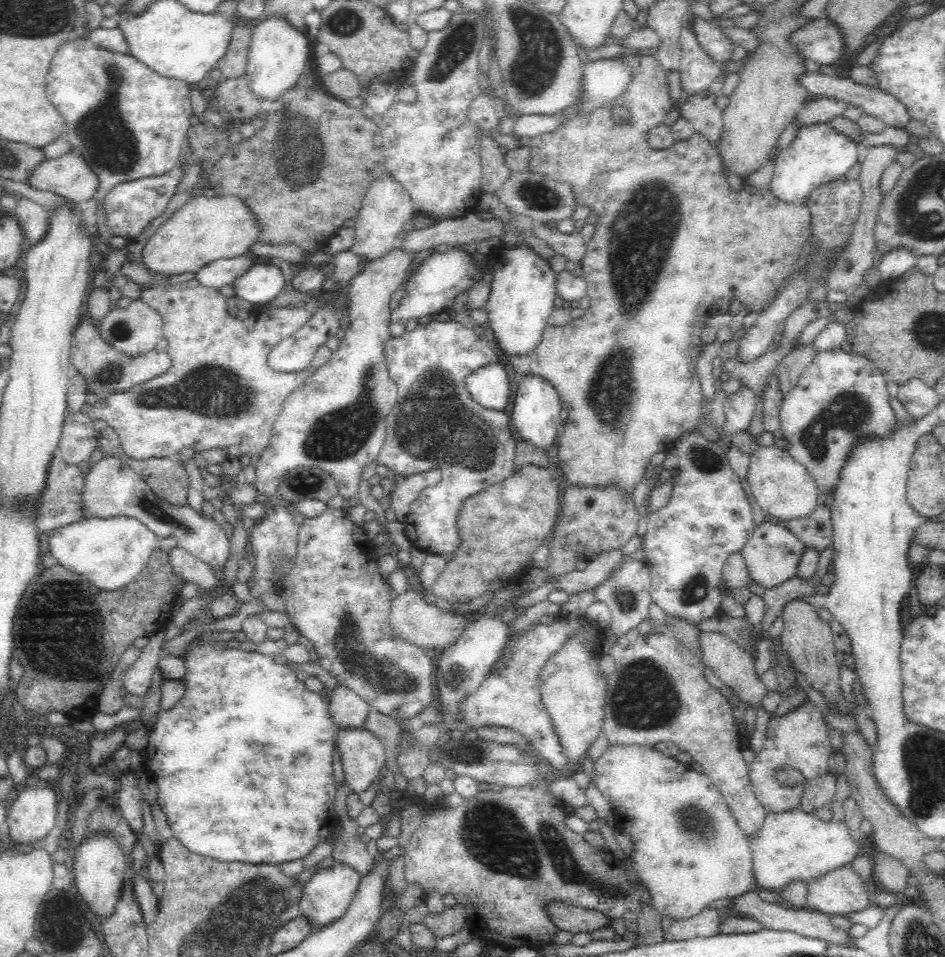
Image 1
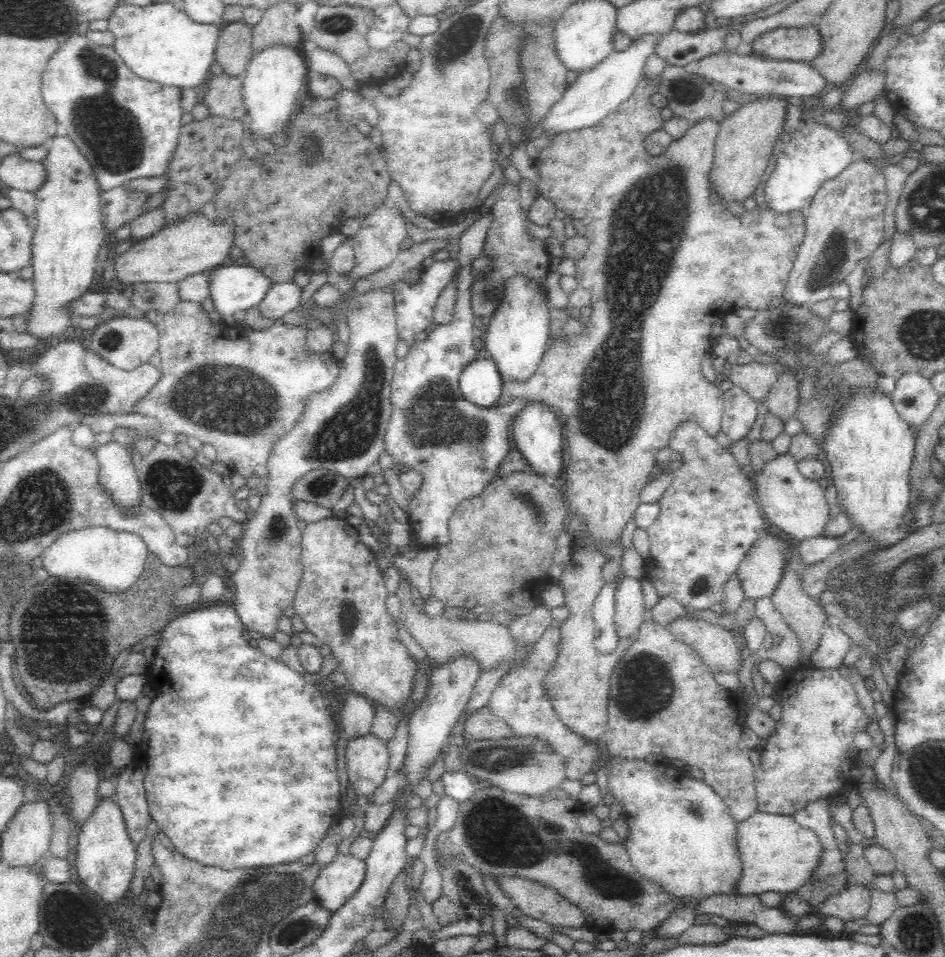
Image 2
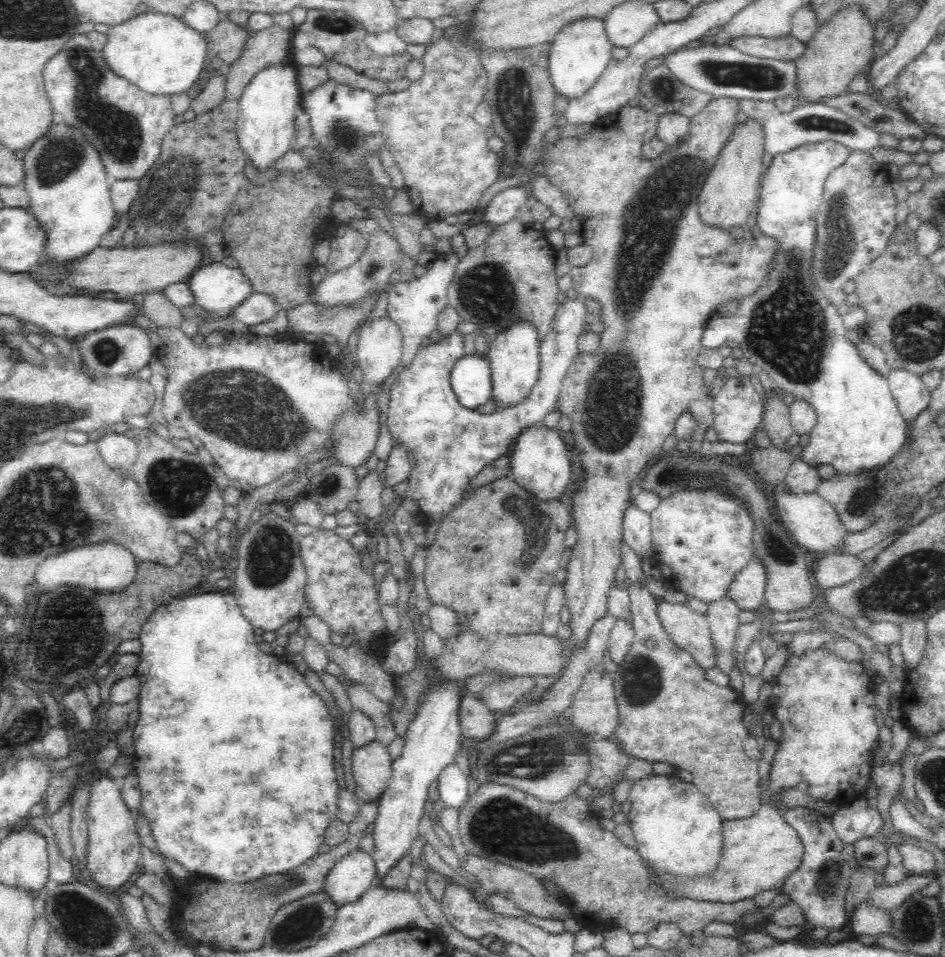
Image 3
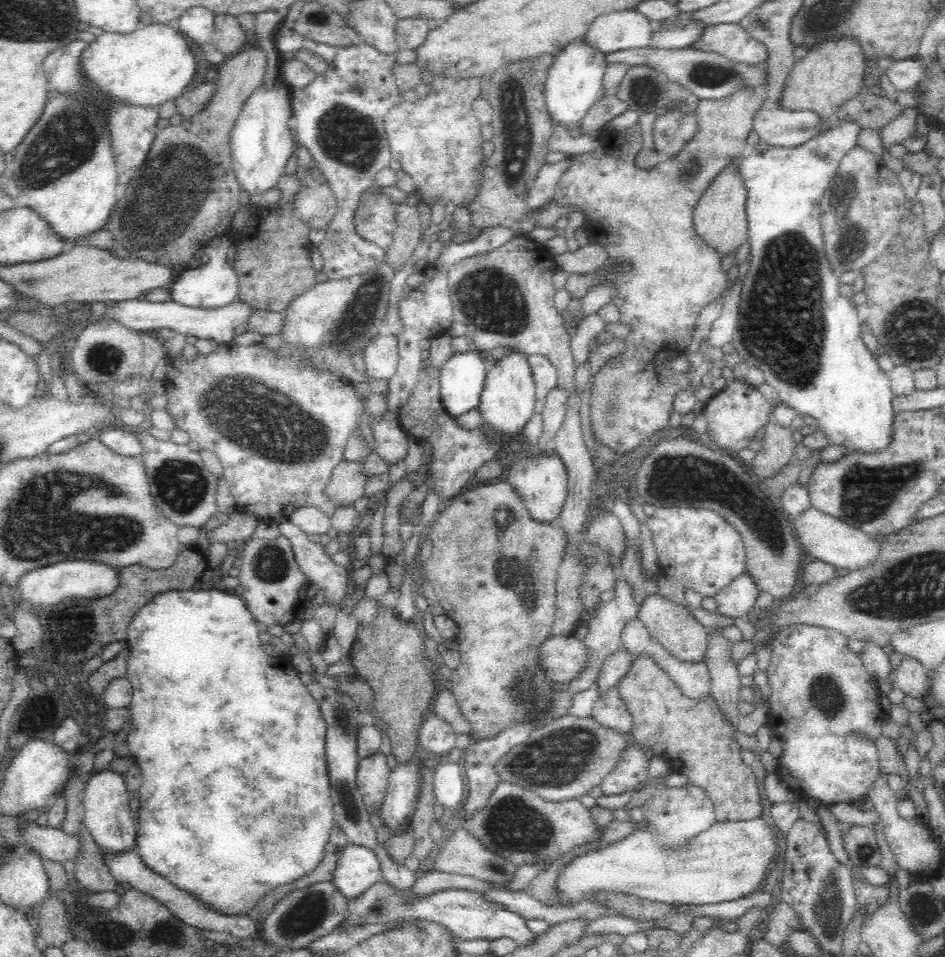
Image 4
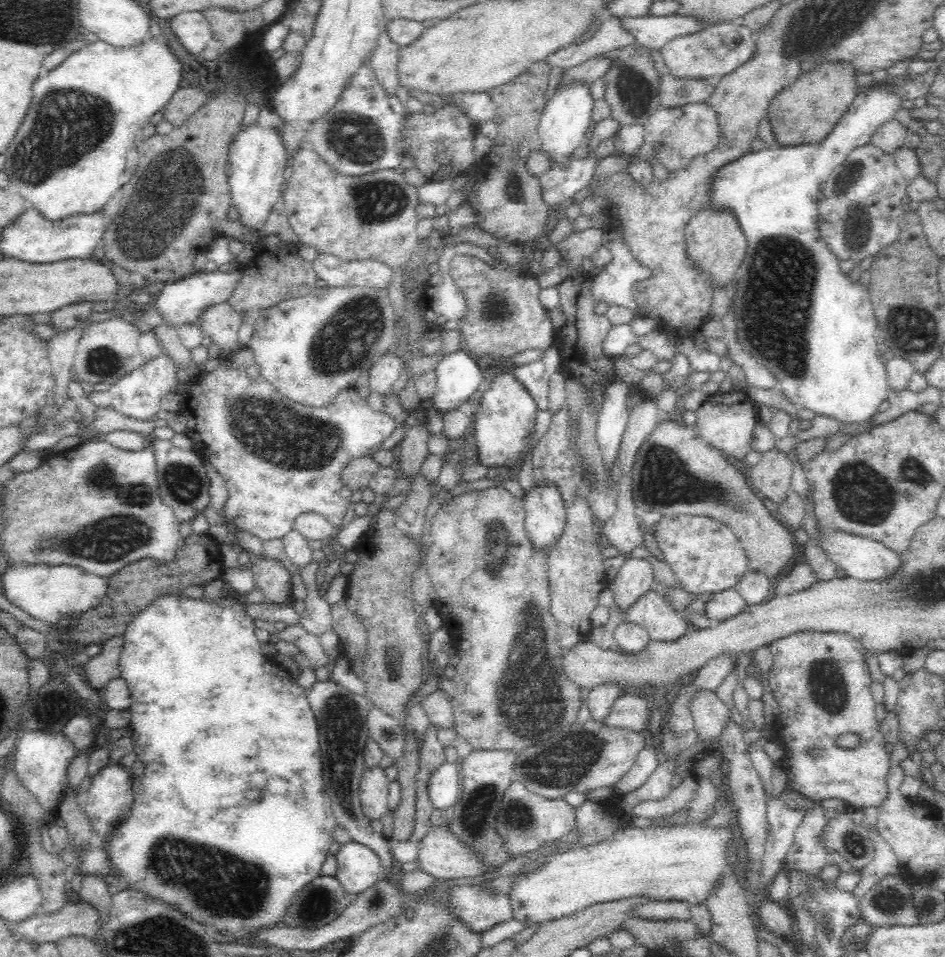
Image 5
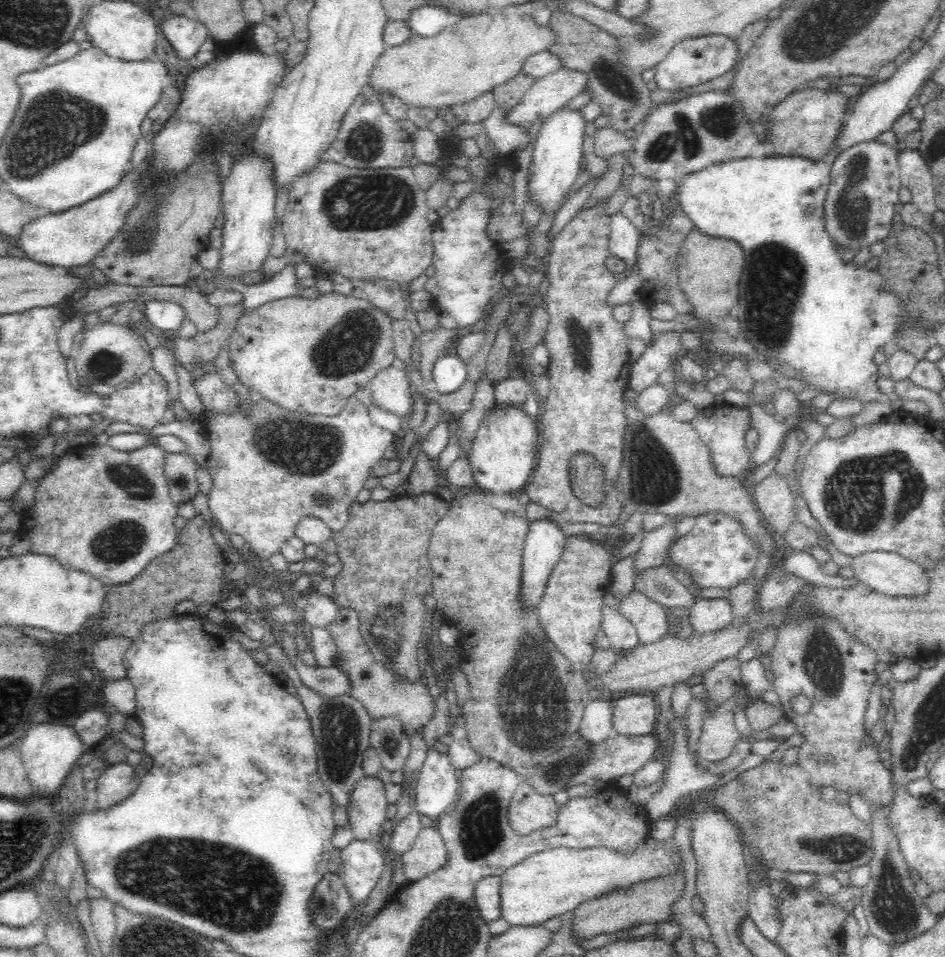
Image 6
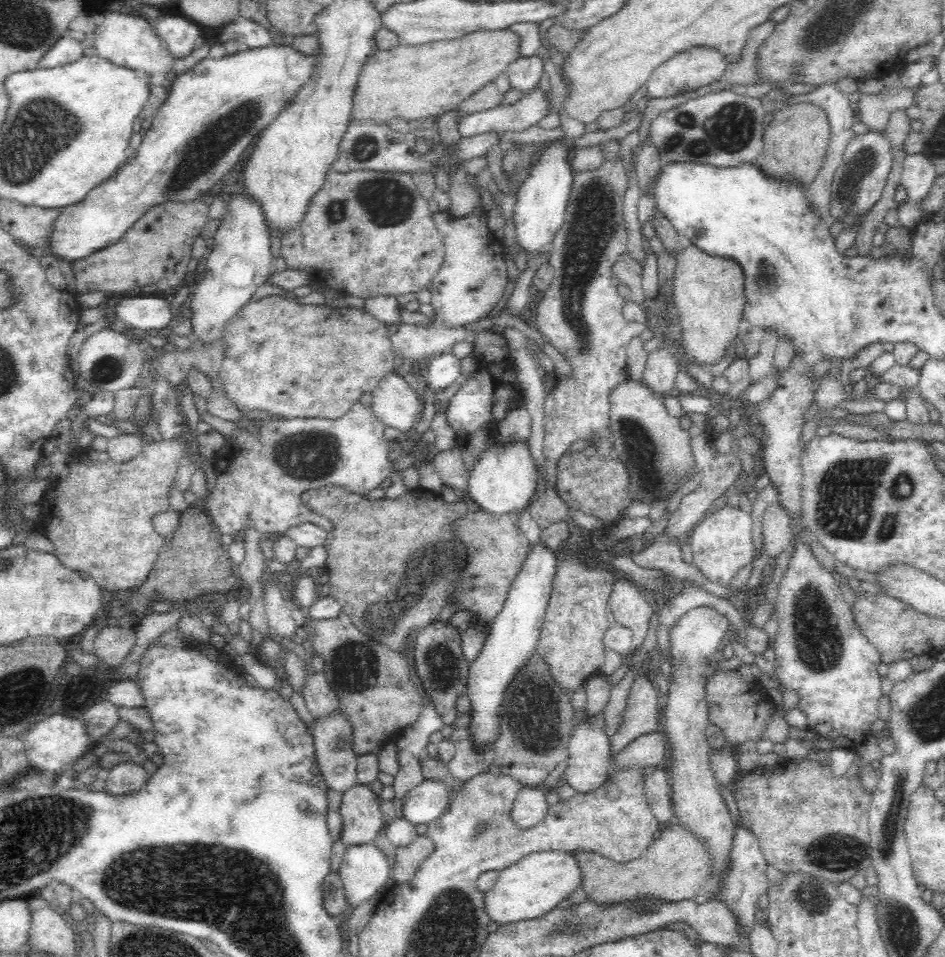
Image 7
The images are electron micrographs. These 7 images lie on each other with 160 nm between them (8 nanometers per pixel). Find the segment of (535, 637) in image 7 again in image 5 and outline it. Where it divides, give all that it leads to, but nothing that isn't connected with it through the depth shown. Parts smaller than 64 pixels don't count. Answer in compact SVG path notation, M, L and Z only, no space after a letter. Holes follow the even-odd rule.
M542 481L524 490L525 526L537 548L550 550L565 524L565 496L558 483Z

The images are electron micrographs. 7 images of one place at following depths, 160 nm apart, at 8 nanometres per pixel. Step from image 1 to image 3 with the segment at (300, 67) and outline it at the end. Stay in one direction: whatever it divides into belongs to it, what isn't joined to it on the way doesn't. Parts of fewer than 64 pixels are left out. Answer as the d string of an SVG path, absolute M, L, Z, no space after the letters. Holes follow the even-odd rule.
M292 61L270 64L254 73L239 100L236 134L248 159L258 171L266 171L274 162L291 149L296 136L294 124L296 106L301 105L299 66Z

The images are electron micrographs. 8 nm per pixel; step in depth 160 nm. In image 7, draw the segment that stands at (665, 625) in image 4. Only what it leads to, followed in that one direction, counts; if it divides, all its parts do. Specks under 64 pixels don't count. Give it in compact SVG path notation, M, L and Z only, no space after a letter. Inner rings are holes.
M620 576L608 602L615 620L633 633L633 648L639 649L650 630L655 603L629 580Z

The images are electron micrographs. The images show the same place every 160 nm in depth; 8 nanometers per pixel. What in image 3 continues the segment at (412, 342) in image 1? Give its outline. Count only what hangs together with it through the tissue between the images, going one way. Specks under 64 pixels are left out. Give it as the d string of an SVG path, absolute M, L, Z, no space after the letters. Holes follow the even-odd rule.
M518 186L500 190L486 206L480 221L486 226L496 226L516 217L518 208L525 204L525 190ZM568 298L564 304L559 304L549 329L539 346L540 368L537 381L521 401L515 405L500 407L489 415L462 406L450 384L450 374L452 374L456 362L459 362L466 355L464 340L466 340L467 335L460 328L456 327L453 331L441 335L441 338L438 338L436 342L420 347L414 358L406 366L397 369L397 375L389 382L389 391L387 392L389 399L384 424L386 424L394 443L405 445L413 461L405 495L418 507L422 525L430 526L442 523L448 514L453 512L467 498L470 491L468 488L470 488L472 480L493 460L508 454L510 445L512 446L520 431L532 423L542 422L548 413L555 410L555 398L559 391L559 382L566 374L565 370L570 366L575 354L579 353L578 338L580 334L587 330L586 314L588 312L578 298Z

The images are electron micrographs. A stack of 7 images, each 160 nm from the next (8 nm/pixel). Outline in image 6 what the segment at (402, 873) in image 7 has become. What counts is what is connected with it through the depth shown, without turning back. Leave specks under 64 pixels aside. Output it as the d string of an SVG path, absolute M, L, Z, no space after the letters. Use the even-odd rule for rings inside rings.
M424 825L412 844L412 850L402 854L401 860L408 882L420 880L438 868L444 868L448 864L448 849L437 826Z

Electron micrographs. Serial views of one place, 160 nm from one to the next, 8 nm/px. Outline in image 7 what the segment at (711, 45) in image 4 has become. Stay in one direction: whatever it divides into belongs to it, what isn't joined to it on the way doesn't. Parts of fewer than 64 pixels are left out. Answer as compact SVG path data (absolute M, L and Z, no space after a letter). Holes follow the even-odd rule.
M692 46L688 50L674 54L668 58L658 69L654 70L647 81L648 95L650 98L676 97L684 93L697 90L722 78L728 69L729 61L714 46Z

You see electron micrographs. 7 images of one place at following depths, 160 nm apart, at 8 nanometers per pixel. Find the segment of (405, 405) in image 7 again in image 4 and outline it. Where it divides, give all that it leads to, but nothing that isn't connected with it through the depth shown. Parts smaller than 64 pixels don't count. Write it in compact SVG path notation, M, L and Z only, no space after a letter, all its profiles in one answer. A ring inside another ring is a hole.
M374 335L361 350L368 377L389 379L395 372L399 361L399 348L396 336Z

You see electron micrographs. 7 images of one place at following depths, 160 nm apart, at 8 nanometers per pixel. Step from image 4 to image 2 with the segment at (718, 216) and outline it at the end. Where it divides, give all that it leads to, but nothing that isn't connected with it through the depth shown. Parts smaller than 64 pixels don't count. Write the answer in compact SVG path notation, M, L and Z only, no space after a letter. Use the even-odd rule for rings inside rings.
M757 94L752 100L738 103L738 110L725 115L719 122L715 140L713 168L710 174L712 187L726 202L744 202L755 191L767 168L774 146L784 132L788 108L794 105L794 98L777 94Z

